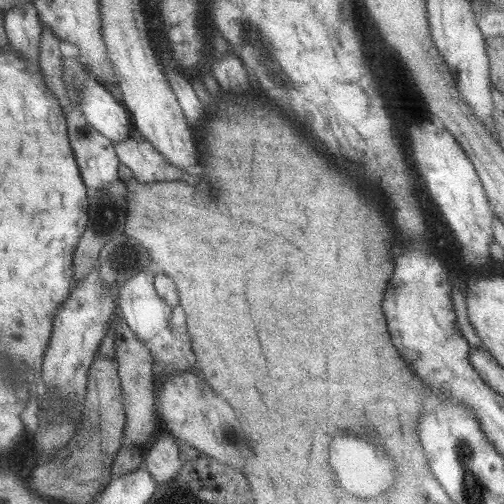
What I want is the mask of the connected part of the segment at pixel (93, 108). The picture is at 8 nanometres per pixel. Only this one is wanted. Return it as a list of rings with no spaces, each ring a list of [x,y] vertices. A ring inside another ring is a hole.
[[[94,78],[83,84],[81,108],[84,118],[112,142],[130,137],[130,113],[102,83]]]

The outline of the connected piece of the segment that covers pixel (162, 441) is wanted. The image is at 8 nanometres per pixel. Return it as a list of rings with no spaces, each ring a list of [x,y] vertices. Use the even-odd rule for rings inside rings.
[[[164,426],[156,433],[154,443],[145,449],[143,467],[158,486],[178,477],[182,467],[179,441]]]

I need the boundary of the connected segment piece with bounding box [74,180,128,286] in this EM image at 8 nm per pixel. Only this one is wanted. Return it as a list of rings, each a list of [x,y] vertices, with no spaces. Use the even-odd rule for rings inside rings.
[[[115,181],[105,186],[103,190],[94,190],[92,192],[91,220],[83,236],[83,242],[76,251],[75,262],[75,286],[91,274],[91,271],[97,266],[100,251],[106,245],[108,240],[114,240],[119,234],[125,232],[127,224],[127,186],[125,182]]]

